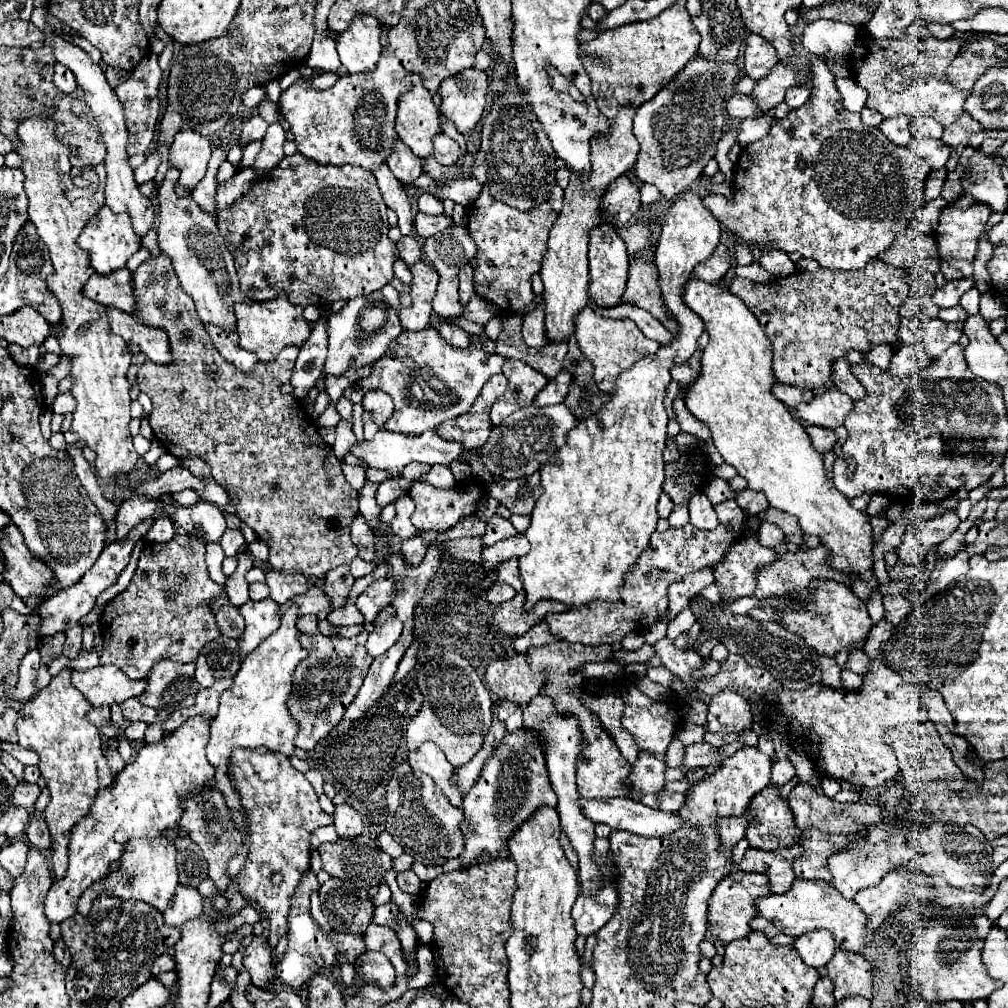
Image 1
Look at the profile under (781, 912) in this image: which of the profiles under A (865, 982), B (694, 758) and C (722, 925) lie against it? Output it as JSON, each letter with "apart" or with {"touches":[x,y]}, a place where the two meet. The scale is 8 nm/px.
{"A":{"touches":[852,952]},"B":"apart","C":{"touches":[760,898]}}

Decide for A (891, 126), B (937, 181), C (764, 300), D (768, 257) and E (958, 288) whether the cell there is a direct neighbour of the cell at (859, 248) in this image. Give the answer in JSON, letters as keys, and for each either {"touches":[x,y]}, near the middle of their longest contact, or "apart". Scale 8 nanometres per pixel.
{"A":{"touches":[884,135]},"B":{"touches":[924,186]},"C":{"touches":[847,269]},"D":{"touches":[779,250]},"E":"apart"}

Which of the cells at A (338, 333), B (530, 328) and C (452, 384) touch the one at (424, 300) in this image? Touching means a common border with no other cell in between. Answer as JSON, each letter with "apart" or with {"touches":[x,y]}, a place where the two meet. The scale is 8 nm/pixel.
{"A":{"touches":[399,321]},"B":"apart","C":{"touches":[418,330]}}

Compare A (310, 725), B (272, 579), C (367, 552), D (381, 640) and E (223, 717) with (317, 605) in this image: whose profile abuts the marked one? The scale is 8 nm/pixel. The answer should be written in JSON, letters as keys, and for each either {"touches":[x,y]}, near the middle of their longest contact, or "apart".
{"A":{"touches":[308,613]},"B":{"touches":[296,596]},"C":"apart","D":"apart","E":{"touches":[296,609]}}

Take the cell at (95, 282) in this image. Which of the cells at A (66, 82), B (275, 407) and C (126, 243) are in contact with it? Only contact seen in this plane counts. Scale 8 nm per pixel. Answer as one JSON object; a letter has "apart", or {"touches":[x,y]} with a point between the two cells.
{"A":"apart","B":{"touches":[132,293]},"C":{"touches":[108,274]}}

